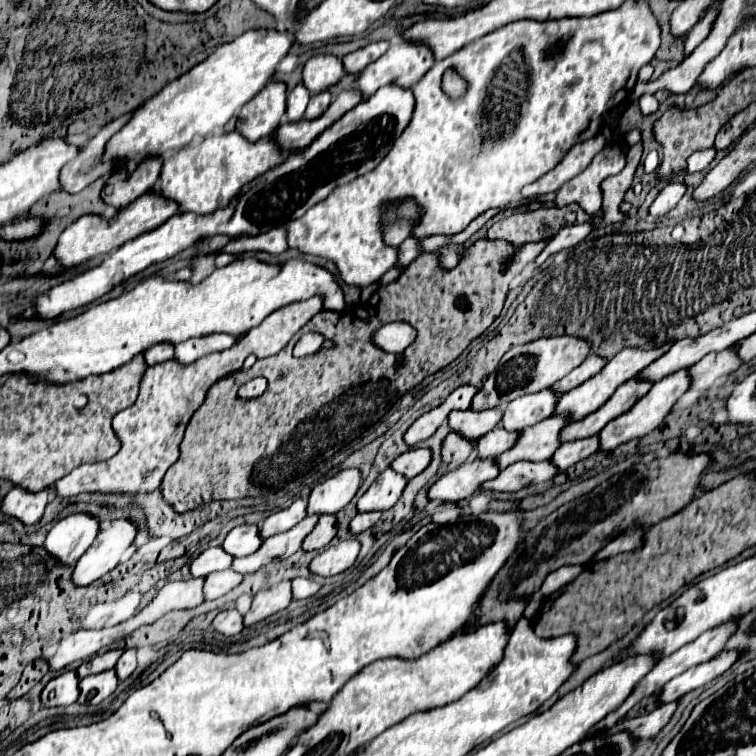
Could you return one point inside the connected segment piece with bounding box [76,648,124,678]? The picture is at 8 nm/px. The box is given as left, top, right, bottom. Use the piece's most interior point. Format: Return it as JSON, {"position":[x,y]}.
{"position":[100,662]}

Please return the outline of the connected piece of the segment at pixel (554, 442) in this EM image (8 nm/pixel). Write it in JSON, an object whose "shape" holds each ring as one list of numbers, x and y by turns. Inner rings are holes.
{"shape":[[550,416,536,426,524,428,516,440,516,444,494,458,498,468,506,468,510,462,518,460,530,460,530,462,542,462,548,460,556,448,560,446,558,432,560,428,568,424,568,416]]}

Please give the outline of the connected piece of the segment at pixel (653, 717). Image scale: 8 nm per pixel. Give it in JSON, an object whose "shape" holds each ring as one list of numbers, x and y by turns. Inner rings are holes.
{"shape":[[674,700,674,702,668,702,668,704,662,704,658,706,654,712,646,714,646,716,638,716,638,718,632,718,632,720,624,720,620,722,618,726,612,728,612,732,618,732,618,728,628,728,628,732,632,736,638,736,638,740,646,740,646,738,652,738,656,736,672,718,672,714,676,712,680,700]]}

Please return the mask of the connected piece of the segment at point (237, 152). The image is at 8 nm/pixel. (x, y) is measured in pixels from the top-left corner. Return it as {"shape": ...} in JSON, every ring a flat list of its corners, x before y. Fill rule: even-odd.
{"shape":[[238,132,212,134,200,144,190,144,168,158,162,166,158,188,166,198,180,202,180,212,190,210,196,214,210,214,216,208,226,206,240,192,242,184,258,178,258,174,274,168,274,164,282,164,284,158,286,152,282,152,270,136,258,142,248,142]]}

